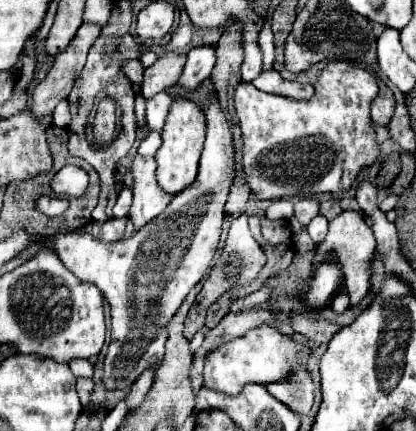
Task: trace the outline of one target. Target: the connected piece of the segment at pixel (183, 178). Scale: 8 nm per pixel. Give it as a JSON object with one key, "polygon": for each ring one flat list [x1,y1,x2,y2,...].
{"polygon":[[174,97,162,131,162,147,154,155,158,163,158,181,164,191,176,195,184,187,192,185,198,173,198,161,204,147,204,139,206,139,206,117,202,109,186,97]]}

